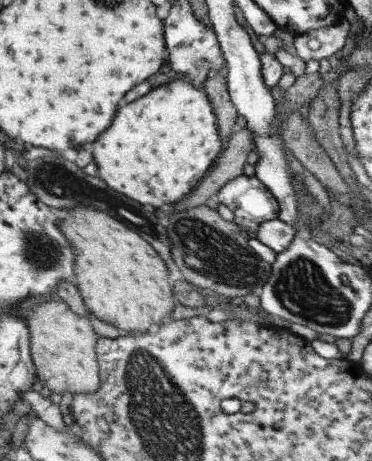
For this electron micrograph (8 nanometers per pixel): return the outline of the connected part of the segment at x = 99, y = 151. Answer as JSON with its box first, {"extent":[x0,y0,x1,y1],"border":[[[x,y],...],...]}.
{"extent":[93,80,221,208],"border":[[[183,80],[155,88],[149,94],[119,108],[111,128],[107,128],[93,142],[93,158],[97,162],[99,178],[105,180],[109,188],[125,194],[127,198],[133,198],[139,204],[151,204],[155,208],[173,204],[191,192],[191,188],[197,186],[197,182],[207,174],[209,166],[217,158],[217,152],[221,152],[221,138],[217,136],[211,104],[207,96],[201,94],[201,90]]]}

